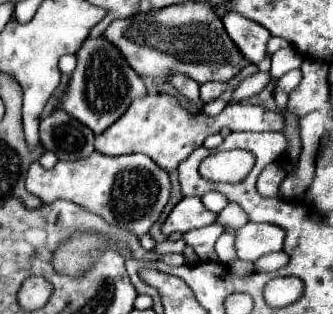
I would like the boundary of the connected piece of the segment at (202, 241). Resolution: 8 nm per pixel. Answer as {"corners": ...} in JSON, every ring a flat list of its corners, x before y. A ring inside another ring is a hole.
{"corners":[[209,224,205,228,197,228,197,230,189,230,183,234,183,240,187,246,191,246,195,250,195,254,201,258,201,260,207,260,207,262,215,262,217,260,217,254,213,252,213,244,217,240,217,236,221,236,225,228,219,226,219,224]]}

